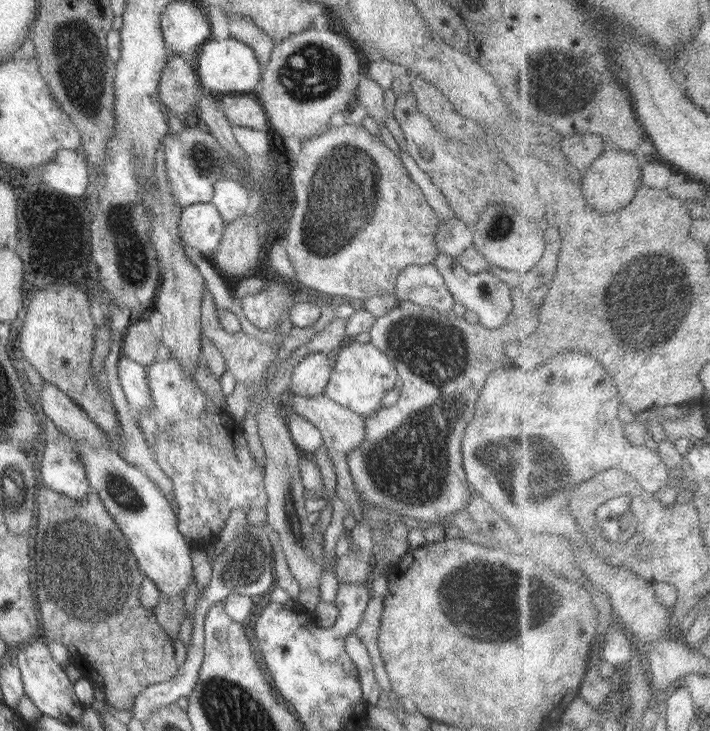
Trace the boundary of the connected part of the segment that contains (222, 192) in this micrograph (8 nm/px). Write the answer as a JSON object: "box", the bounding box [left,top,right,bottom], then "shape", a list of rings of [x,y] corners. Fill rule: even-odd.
{"box":[211,178,249,222],"shape":[[[220,178],[214,182],[214,194],[211,203],[216,206],[224,222],[241,217],[246,214],[249,192],[246,187],[234,179]]]}

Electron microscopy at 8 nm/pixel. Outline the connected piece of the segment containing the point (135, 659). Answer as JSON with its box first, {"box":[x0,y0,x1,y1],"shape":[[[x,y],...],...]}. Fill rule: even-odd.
{"box":[33,484,178,710],"shape":[[[40,484],[38,487],[38,532],[33,532],[34,538],[34,588],[38,592],[36,596],[39,606],[39,618],[41,624],[41,635],[48,642],[59,642],[63,644],[69,651],[69,656],[72,658],[72,663],[79,667],[84,677],[91,678],[89,681],[96,685],[100,685],[100,690],[104,692],[106,703],[119,710],[130,710],[133,707],[135,698],[147,687],[156,683],[163,683],[176,677],[178,672],[178,664],[174,655],[174,645],[169,634],[162,629],[158,623],[156,615],[152,609],[144,607],[139,599],[139,589],[141,580],[144,575],[139,569],[137,560],[130,550],[126,542],[124,534],[104,506],[104,502],[100,500],[100,496],[96,494],[96,490],[90,490],[90,494],[84,500],[72,500],[64,494],[58,494],[54,490],[50,490],[48,486]]]}

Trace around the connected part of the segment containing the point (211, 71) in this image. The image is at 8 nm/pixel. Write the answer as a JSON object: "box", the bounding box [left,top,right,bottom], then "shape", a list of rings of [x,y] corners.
{"box":[195,37,263,94],"shape":[[[232,37],[206,41],[198,48],[196,61],[198,63],[196,63],[195,69],[198,73],[199,84],[208,87],[212,92],[234,94],[254,91],[257,89],[263,73],[263,67],[256,59],[254,49]]]}

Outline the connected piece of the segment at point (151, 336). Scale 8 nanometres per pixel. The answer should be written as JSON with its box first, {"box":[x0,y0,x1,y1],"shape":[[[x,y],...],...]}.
{"box":[121,321,161,367],"shape":[[[148,321],[131,322],[121,338],[121,356],[134,359],[144,367],[152,367],[161,356],[161,346]]]}

